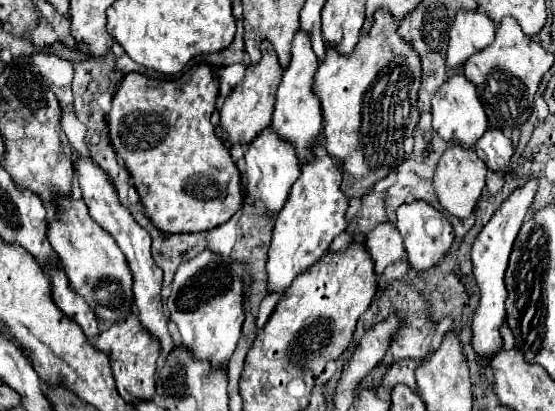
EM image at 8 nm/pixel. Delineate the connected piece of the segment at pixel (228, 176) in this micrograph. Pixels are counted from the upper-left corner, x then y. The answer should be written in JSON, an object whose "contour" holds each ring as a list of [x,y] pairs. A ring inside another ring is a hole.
{"contour":[[[208,65],[196,67],[186,83],[182,83],[182,79],[160,81],[140,73],[128,73],[114,93],[112,109],[106,115],[108,135],[116,153],[124,159],[128,173],[134,179],[144,215],[160,231],[204,233],[226,223],[238,209],[242,199],[240,173],[224,143],[214,135],[214,125],[210,123],[216,97],[218,77],[214,77]]]}

